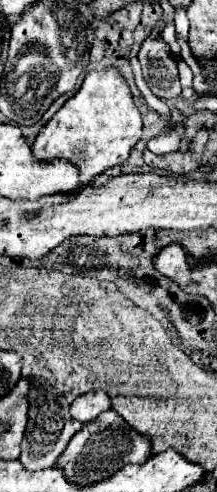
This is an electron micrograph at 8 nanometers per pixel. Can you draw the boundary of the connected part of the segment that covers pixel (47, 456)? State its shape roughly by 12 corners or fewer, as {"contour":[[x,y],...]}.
{"contour":[[33,388],[19,460],[55,466],[83,424],[65,396]]}

